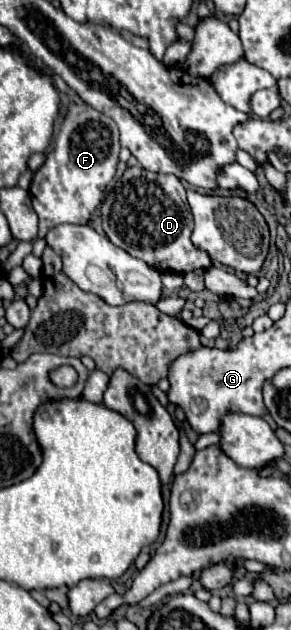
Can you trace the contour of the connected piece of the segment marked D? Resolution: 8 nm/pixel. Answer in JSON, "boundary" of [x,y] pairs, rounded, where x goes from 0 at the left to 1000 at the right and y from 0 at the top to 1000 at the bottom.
{"boundary":[[[440,265],[351,322],[351,360],[371,379],[467,411],[502,414],[550,433],[646,433],[715,427],[715,402],[674,395],[653,383],[660,338],[639,319],[639,300],[605,278],[550,278],[488,265]]]}

